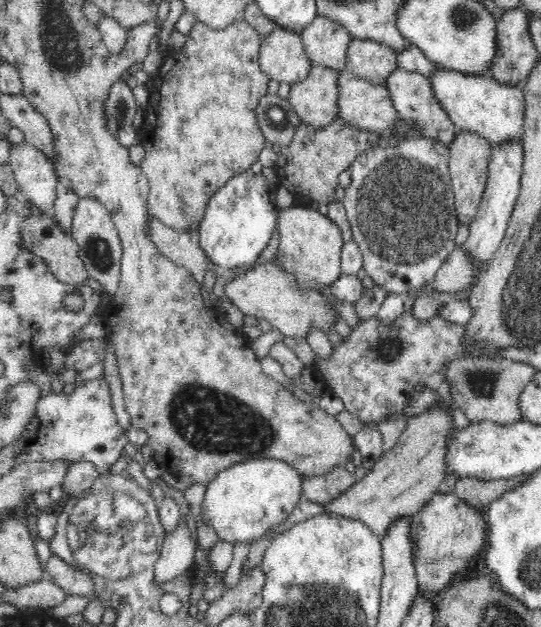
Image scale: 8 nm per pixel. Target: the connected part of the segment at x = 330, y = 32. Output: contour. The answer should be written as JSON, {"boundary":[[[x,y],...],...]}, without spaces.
{"boundary":[[[317,16],[299,34],[312,65],[325,65],[338,71],[346,69],[347,49],[353,40],[346,28],[328,17]]]}

